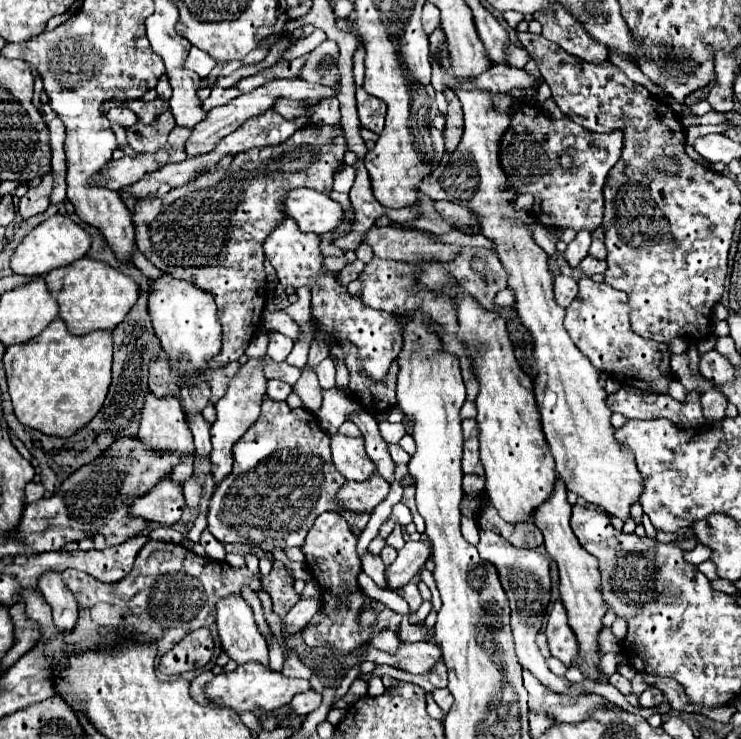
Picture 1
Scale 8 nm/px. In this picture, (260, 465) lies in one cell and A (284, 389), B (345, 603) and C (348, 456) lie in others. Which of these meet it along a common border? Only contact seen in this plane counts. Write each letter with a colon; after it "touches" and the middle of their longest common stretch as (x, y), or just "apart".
A: touches (274, 398)
B: touches (313, 523)
C: touches (333, 461)

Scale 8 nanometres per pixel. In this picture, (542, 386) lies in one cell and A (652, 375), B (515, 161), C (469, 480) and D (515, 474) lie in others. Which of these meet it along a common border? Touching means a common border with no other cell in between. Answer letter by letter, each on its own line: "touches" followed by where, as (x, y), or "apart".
A: touches (575, 343)
B: touches (499, 157)
C: apart
D: touches (542, 429)

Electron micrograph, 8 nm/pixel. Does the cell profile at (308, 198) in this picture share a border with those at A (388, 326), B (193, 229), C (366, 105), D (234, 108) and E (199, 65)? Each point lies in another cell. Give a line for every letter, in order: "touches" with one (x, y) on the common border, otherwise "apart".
A: touches (299, 227)
B: touches (301, 187)
C: apart
D: apart
E: apart

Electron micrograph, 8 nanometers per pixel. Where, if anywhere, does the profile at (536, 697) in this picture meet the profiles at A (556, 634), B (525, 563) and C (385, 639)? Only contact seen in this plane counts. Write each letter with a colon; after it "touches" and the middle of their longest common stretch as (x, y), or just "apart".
A: apart
B: touches (551, 688)
C: apart

